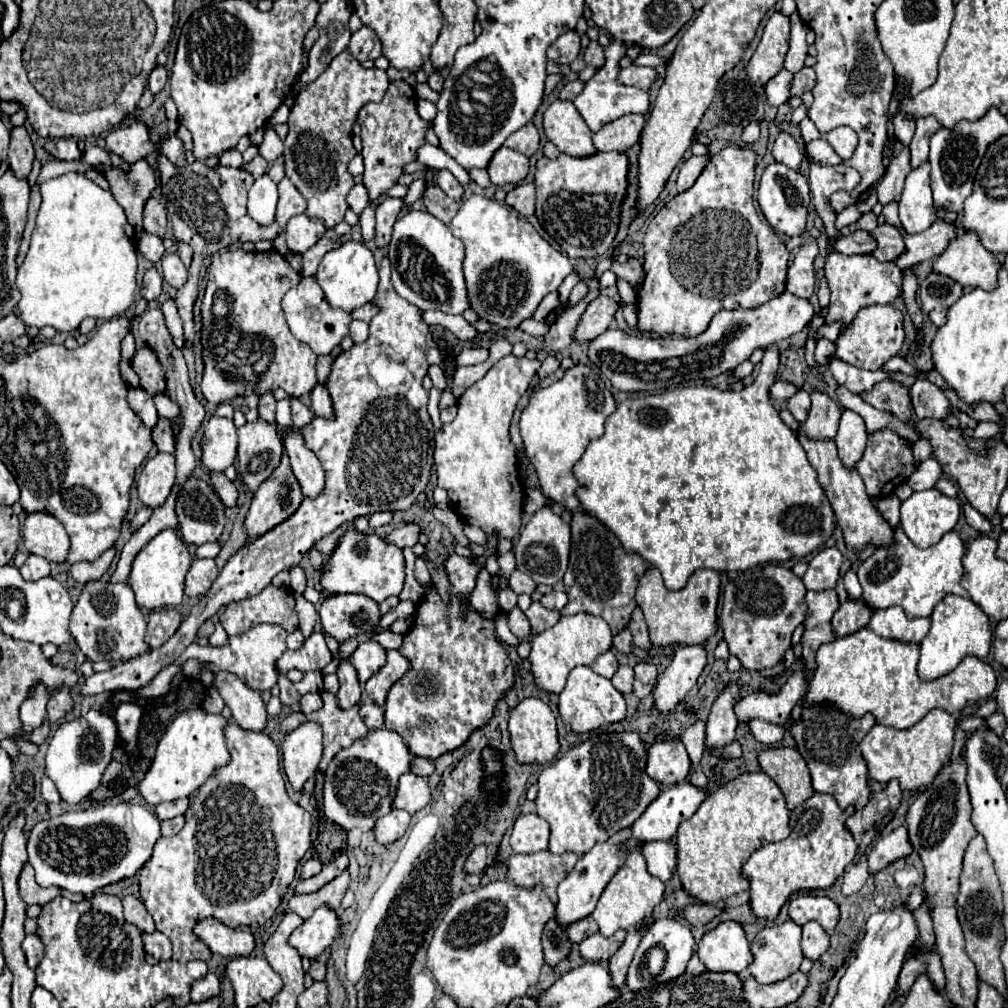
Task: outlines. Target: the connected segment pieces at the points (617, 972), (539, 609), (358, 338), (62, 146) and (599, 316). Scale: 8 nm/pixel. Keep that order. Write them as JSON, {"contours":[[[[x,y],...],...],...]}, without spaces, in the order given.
{"contours":[[[[637,927],[635,931],[629,931],[623,945],[619,947],[619,951],[609,959],[607,963],[607,969],[611,973],[611,979],[613,979],[613,987],[617,991],[621,991],[621,987],[625,987],[625,975],[627,975],[627,967],[633,959],[633,953],[641,941],[641,935],[645,933],[645,927]]],[[[532,602],[531,607],[525,611],[525,615],[531,621],[531,633],[533,635],[553,627],[553,623],[557,623],[561,617],[561,613],[549,613],[549,610],[545,609],[540,602]]],[[[353,321],[351,323],[351,337],[355,343],[363,343],[369,335],[369,325],[365,321]]],[[[49,139],[45,141],[45,151],[51,153],[59,161],[77,161],[81,159],[81,151],[73,139]]],[[[599,295],[585,309],[585,315],[583,315],[583,319],[575,331],[575,341],[577,343],[589,343],[589,339],[595,339],[603,331],[607,331],[617,309],[621,309],[621,307],[623,307],[623,303],[617,303],[615,299],[611,299],[607,295]]]]}

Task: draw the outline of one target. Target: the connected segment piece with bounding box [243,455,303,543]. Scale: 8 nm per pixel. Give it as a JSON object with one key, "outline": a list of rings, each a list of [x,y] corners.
{"outline":[[[283,455],[283,459],[277,465],[277,469],[259,485],[259,489],[255,491],[255,497],[253,497],[251,505],[249,505],[249,511],[247,511],[247,517],[245,517],[245,523],[243,523],[245,533],[247,533],[247,543],[251,543],[253,539],[269,533],[279,523],[287,521],[297,511],[297,507],[301,505],[301,501],[303,501],[301,485],[297,483],[297,477],[291,471],[289,457]]]}

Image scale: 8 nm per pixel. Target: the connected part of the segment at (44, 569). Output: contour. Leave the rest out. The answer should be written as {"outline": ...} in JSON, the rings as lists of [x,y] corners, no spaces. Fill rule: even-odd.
{"outline":[[[29,555],[23,567],[19,569],[19,573],[25,581],[37,581],[37,579],[49,577],[49,563],[37,555]]]}

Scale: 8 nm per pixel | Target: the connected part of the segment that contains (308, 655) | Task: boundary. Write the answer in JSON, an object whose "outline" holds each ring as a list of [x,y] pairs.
{"outline":[[[315,631],[301,649],[297,651],[285,651],[281,659],[277,661],[279,673],[289,673],[291,669],[299,669],[303,673],[307,671],[321,671],[331,661],[331,653],[327,649],[323,631]]]}

